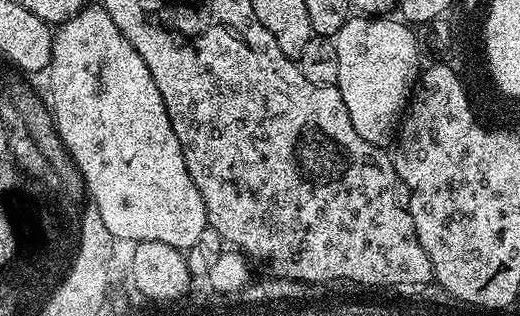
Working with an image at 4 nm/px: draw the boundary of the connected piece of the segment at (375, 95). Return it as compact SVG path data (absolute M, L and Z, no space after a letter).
M351 16L334 38L336 56L340 56L337 88L344 100L344 108L348 108L348 116L352 116L356 132L360 132L360 136L364 136L368 144L381 147L387 145L389 138L391 141L395 137L420 77L419 39L405 21L393 22L392 19L390 16Z

